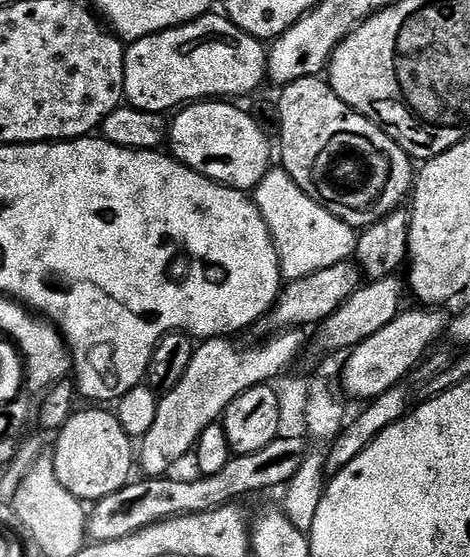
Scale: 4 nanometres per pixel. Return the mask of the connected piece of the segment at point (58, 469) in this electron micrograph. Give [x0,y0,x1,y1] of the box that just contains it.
[51,410,135,505]

